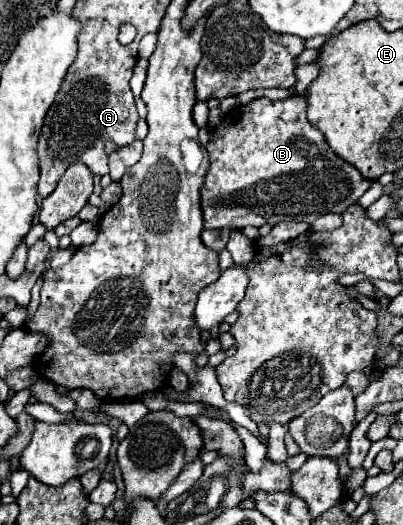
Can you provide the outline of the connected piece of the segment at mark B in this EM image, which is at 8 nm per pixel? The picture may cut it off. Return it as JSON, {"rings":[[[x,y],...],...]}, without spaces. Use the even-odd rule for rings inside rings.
{"rings":[[[301,95],[277,101],[259,97],[247,105],[235,107],[223,117],[223,123],[213,129],[207,151],[211,167],[201,191],[205,229],[243,229],[247,225],[261,227],[265,223],[277,225],[281,221],[303,221],[311,225],[315,219],[327,213],[343,213],[373,183],[371,179],[361,177],[353,165],[333,153],[319,129],[309,123],[307,101]]]}

